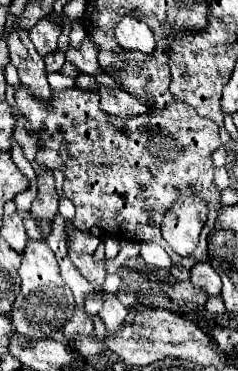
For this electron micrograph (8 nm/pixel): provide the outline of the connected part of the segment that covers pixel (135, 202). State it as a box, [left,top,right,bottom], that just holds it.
[16,86,222,268]

